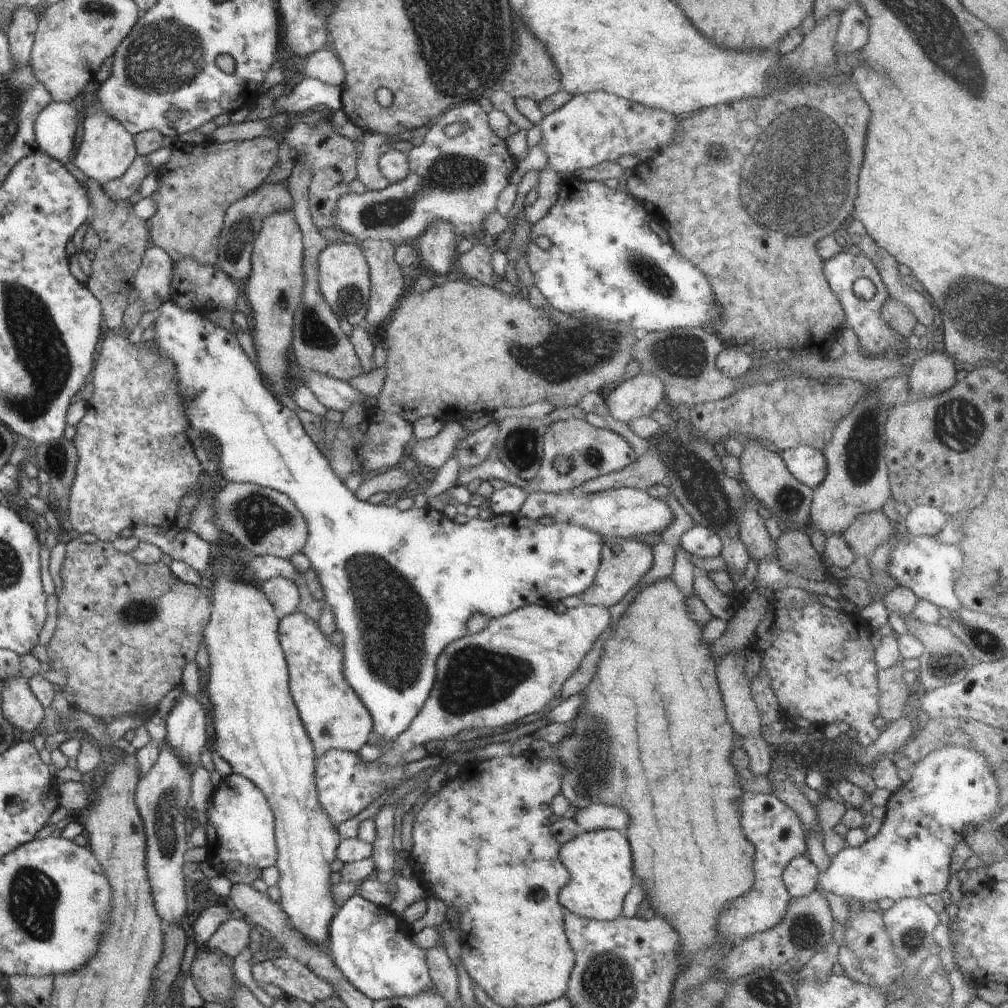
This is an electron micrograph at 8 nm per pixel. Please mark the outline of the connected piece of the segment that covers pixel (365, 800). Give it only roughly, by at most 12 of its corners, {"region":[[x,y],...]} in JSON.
{"region":[[332,749],[315,764],[321,809],[336,828],[362,815],[405,765]]}

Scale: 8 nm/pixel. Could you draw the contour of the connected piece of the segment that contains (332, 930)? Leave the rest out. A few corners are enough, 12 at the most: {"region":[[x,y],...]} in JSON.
{"region":[[354,893],[327,947],[373,1001],[433,988],[426,950],[388,907]]}

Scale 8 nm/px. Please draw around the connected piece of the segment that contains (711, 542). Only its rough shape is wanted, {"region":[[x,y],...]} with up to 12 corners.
{"region":[[694,523],[679,544],[700,558],[720,556],[722,539]]}

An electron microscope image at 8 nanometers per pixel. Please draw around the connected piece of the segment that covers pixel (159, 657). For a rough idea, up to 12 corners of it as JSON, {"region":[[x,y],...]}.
{"region":[[111,542],[66,543],[48,646],[70,705],[155,712],[211,615]]}

